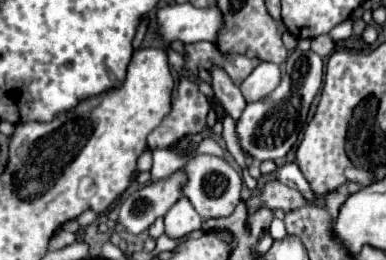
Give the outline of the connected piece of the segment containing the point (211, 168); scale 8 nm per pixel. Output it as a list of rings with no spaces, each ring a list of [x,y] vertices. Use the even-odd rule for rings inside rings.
[[[199,154],[195,158],[191,158],[185,164],[187,170],[187,186],[183,188],[183,194],[191,200],[193,208],[199,212],[199,216],[203,220],[209,218],[223,218],[223,216],[231,216],[235,206],[241,202],[241,176],[223,160],[217,156],[207,156],[207,154]]]

